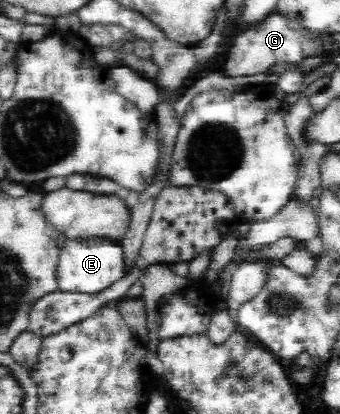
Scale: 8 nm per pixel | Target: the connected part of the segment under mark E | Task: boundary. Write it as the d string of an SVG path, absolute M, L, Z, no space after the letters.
M110 237L87 239L67 239L59 250L59 263L56 276L59 289L66 292L86 292L93 294L112 285L125 275L126 258L121 243Z

